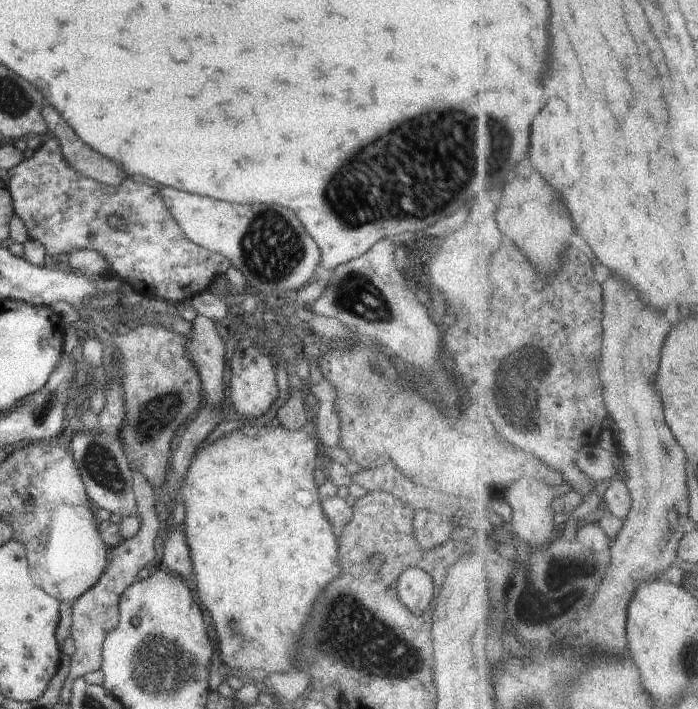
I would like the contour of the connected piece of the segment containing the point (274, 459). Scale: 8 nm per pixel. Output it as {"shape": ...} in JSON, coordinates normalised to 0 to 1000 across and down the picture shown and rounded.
{"shape":[[[354,597],[348,599],[348,604],[321,612],[305,625],[297,626],[291,622],[278,639],[266,671],[255,690],[254,708],[261,709],[262,707],[266,719],[262,749],[272,777],[284,838],[307,877],[317,929],[327,939],[354,948],[358,956],[378,958],[381,951],[398,951],[421,944],[424,931],[427,931],[427,920],[424,920],[427,897],[433,897],[433,886],[436,886],[438,874],[444,872],[450,846],[461,838],[461,829],[467,829],[467,824],[473,824],[476,818],[481,818],[487,812],[484,756],[479,753],[473,735],[461,722],[456,684],[450,678],[448,666],[453,660],[457,632],[460,628],[454,616],[444,618],[436,608],[410,606],[407,602],[393,604],[384,599],[361,601]]]}

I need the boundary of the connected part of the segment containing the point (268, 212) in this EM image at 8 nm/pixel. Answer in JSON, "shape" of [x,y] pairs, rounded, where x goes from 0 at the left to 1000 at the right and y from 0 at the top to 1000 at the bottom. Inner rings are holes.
{"shape":[[[234,264],[228,269],[261,327],[278,344],[328,364],[331,374],[347,384],[361,410],[370,415],[424,412],[453,392],[458,350],[436,324],[421,299],[395,288],[332,291],[330,285],[246,264]]]}

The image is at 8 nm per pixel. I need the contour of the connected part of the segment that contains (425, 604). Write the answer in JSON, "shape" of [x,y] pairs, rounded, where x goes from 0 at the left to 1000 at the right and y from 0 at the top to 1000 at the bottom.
{"shape":[[[583,801],[574,807],[567,835],[593,869],[605,869],[615,860],[625,841],[620,815],[602,801]]]}

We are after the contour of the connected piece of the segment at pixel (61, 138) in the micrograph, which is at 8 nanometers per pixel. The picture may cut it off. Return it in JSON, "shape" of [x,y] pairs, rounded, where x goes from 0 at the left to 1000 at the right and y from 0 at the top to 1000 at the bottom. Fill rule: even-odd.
{"shape":[[[67,148],[59,159],[70,190],[83,197],[92,223],[112,245],[158,262],[172,262],[183,250],[173,234],[120,203],[77,151]]]}

